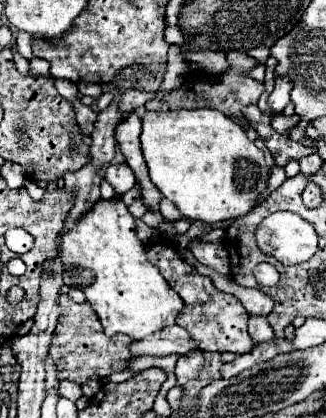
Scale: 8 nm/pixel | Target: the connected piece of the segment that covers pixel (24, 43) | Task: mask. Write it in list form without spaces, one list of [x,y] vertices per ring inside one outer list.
[[[24,31],[18,33],[18,37],[16,37],[16,47],[18,47],[18,53],[20,53],[22,57],[26,57],[26,59],[32,57],[32,37],[30,37],[28,33],[24,33]]]

